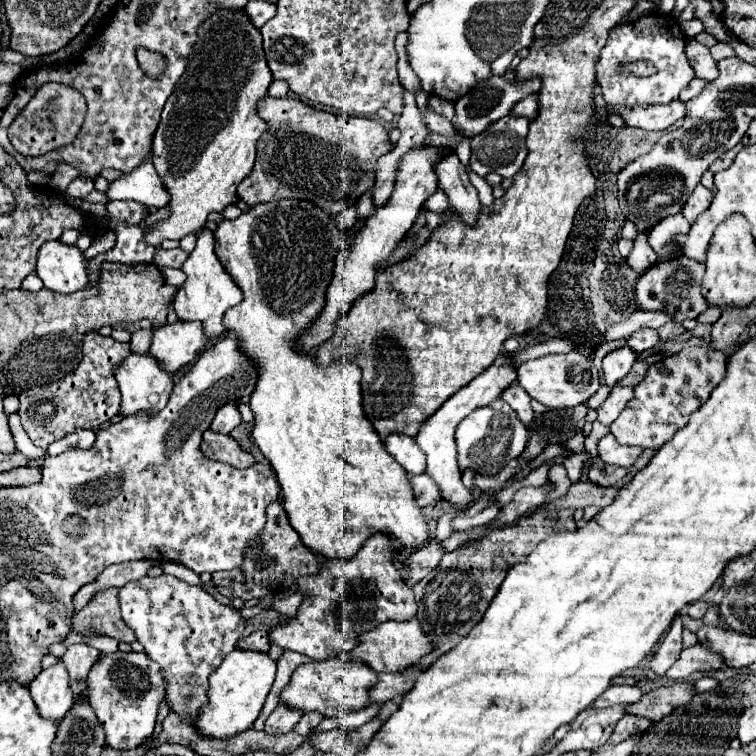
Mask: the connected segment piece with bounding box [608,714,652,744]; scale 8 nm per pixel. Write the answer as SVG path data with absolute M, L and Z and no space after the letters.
M626 714L614 728L612 736L610 736L610 744L616 744L616 742L622 742L626 740L630 734L636 734L636 732L646 732L646 728L652 726L652 720L648 718L642 718L642 716L632 716L632 714Z

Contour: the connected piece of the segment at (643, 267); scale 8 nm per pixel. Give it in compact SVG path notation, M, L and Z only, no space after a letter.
M634 240L634 248L630 252L630 256L626 258L626 262L638 272L646 272L650 266L654 266L658 262L658 256L656 252L648 246L646 240Z

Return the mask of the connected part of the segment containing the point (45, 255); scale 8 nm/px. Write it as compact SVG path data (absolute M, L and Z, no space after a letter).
M60 240L44 242L38 252L36 274L42 278L44 286L54 292L70 294L82 290L88 282L84 252Z

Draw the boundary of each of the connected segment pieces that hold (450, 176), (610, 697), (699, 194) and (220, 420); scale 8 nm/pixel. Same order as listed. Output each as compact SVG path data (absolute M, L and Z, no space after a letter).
M444 152L444 156L436 160L436 178L438 178L438 186L450 198L450 210L458 212L464 218L464 222L474 224L476 216L482 210L482 204L456 152Z
M610 686L602 696L596 698L596 708L610 708L614 704L632 704L642 698L642 690L638 686Z
M698 184L696 190L692 192L692 196L688 198L688 202L684 204L684 208L682 208L682 216L684 216L690 224L694 224L696 218L710 206L712 198L714 198L712 192L710 192L708 188L704 188L702 184Z
M228 402L216 412L216 416L212 420L212 430L222 432L222 434L230 434L240 422L242 422L242 416L238 412L238 404Z

